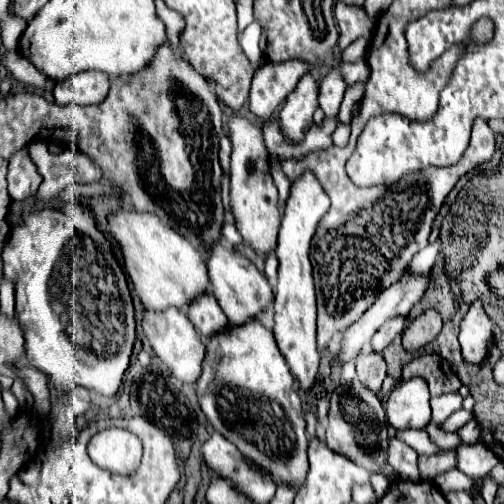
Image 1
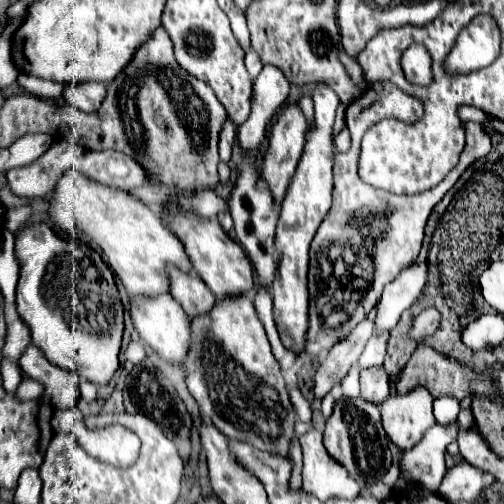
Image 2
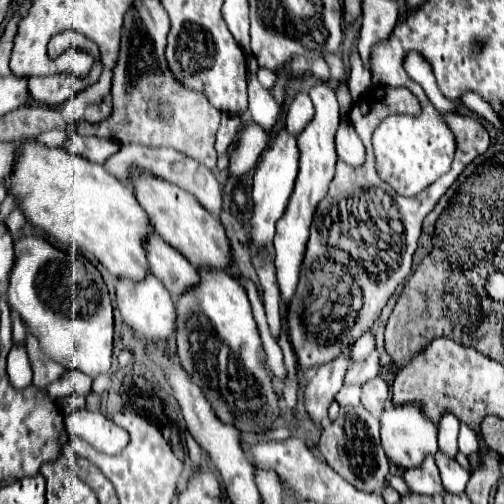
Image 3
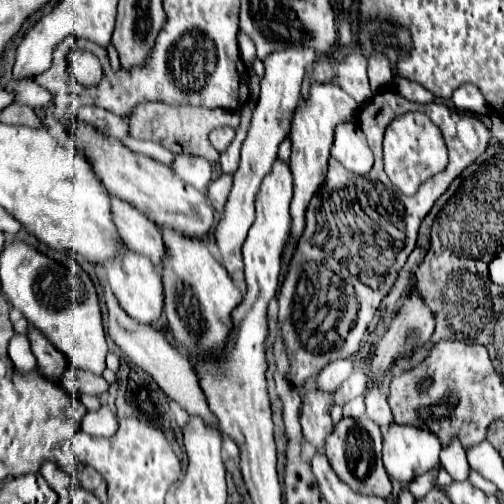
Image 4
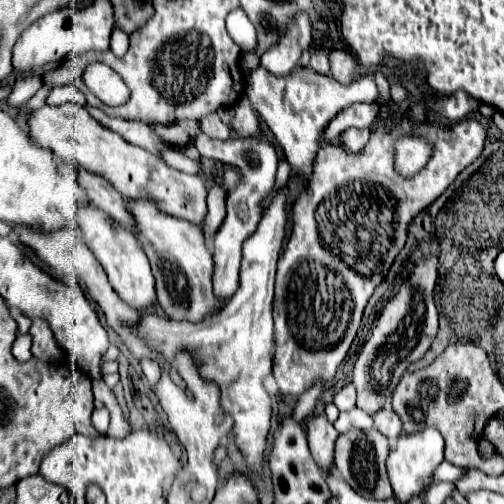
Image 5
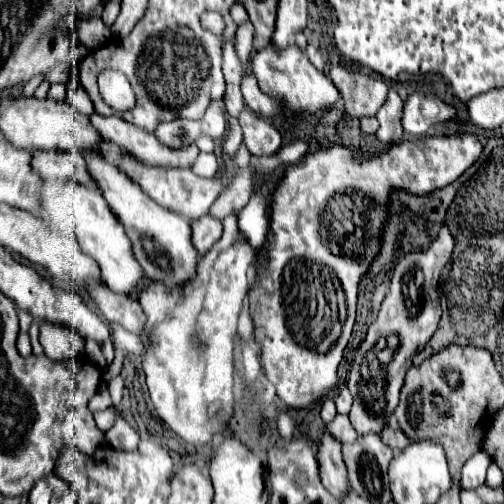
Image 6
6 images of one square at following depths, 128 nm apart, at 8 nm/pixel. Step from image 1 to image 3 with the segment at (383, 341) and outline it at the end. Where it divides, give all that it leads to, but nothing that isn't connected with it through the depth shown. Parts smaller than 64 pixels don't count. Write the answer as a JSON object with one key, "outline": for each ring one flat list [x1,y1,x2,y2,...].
{"outline":[[372,352,364,362,358,362,354,364,346,376,344,376,344,386,362,386,364,382,368,382,370,378,374,378,378,374,378,368,380,368,380,360,378,360,378,354]]}

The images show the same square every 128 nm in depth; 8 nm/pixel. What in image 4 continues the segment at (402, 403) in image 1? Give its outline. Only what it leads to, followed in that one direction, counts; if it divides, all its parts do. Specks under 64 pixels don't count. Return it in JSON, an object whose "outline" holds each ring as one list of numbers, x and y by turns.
{"outline":[[392,424,384,434,384,468,392,480,408,486,420,472,428,472,438,464,440,450,436,434]]}

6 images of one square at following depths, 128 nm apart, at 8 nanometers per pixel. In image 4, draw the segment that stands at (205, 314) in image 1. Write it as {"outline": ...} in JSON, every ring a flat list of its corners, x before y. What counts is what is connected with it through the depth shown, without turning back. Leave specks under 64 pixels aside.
{"outline":[[112,196,112,220,120,232,120,238,128,244,128,248,150,258,156,268,162,266,166,252,162,236,156,224,152,224,152,220,148,220,138,208,116,196]]}

